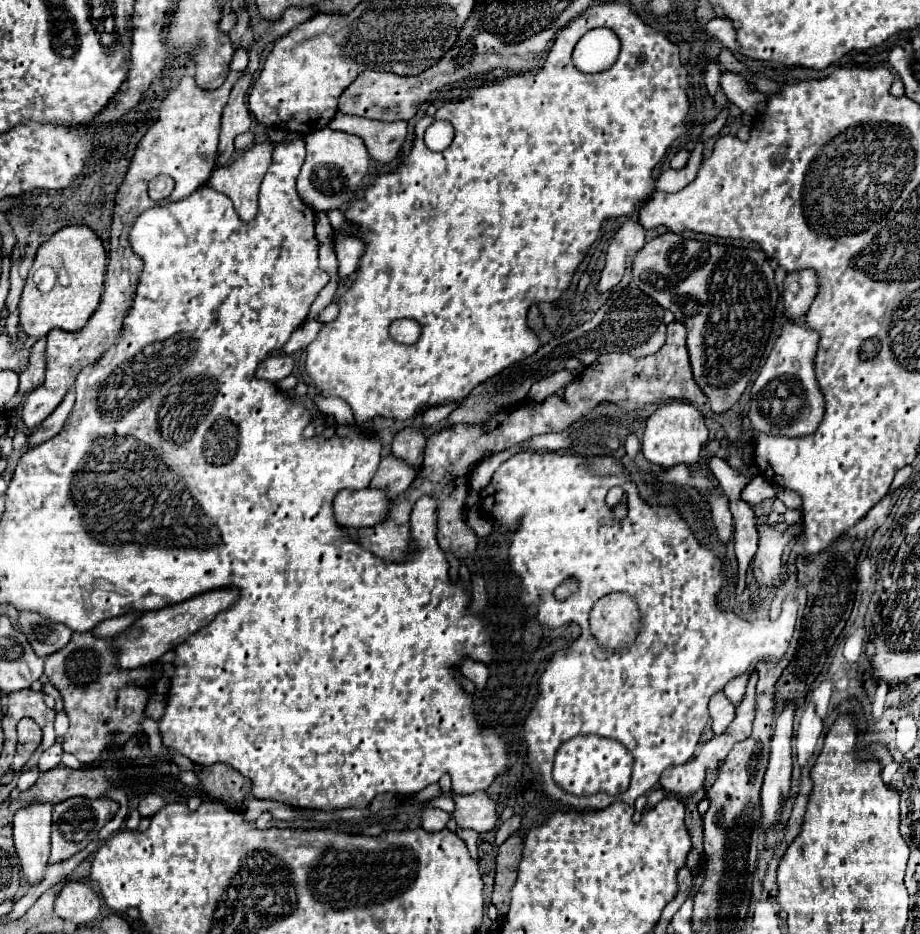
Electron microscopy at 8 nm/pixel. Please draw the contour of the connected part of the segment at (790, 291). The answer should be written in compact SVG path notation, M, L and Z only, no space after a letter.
M795 271L789 273L783 285L783 307L785 319L791 323L799 323L807 313L809 305L817 295L817 277L813 271Z

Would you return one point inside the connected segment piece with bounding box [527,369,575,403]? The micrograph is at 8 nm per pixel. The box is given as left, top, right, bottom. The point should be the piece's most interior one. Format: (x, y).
(550, 385)

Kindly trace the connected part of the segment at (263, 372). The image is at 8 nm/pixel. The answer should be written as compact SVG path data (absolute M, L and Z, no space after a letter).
M271 355L257 367L257 379L279 383L293 371L293 357L291 355Z

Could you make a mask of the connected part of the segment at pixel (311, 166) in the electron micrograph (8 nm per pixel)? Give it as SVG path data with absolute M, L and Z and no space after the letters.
M329 127L307 133L305 137L307 137L307 157L297 177L297 191L301 199L317 213L331 209L345 211L349 207L347 203L355 197L371 165L371 155L365 143L351 133L333 131Z

